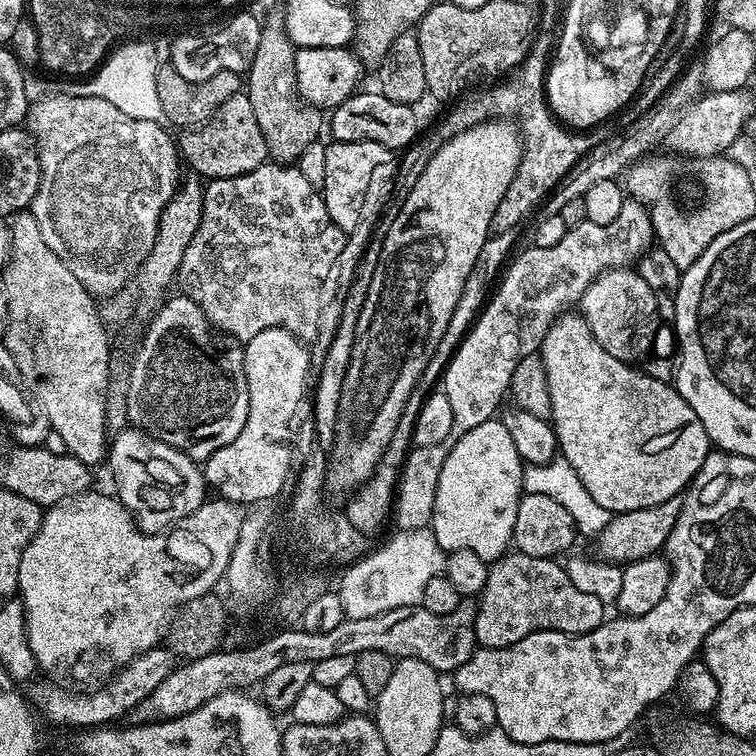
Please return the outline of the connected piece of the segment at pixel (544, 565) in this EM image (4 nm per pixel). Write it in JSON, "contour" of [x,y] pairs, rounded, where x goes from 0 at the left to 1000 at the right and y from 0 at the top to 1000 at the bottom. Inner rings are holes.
{"contour":[[[677,728],[661,737],[647,750],[643,775],[628,795],[630,817],[626,832],[630,849],[636,857],[668,857],[708,836],[746,836],[750,841],[769,841],[784,836],[802,819],[802,802],[786,786],[765,780],[751,763],[751,753],[745,745],[730,738],[701,738],[696,733]]]}

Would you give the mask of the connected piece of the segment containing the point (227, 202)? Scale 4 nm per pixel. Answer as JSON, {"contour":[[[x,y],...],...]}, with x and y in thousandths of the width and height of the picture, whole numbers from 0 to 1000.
{"contour":[[[351,214],[347,220],[341,220],[341,225],[331,225],[331,230],[283,238],[270,249],[270,280],[265,286],[265,298],[257,315],[251,315],[243,332],[235,361],[235,381],[238,376],[237,385],[250,392],[267,409],[282,435],[292,434],[294,438],[303,439],[310,448],[317,450],[316,452],[327,452],[331,447],[336,447],[336,442],[358,434],[377,434],[398,452],[409,452],[407,450],[415,448],[423,439],[423,411],[429,407],[429,374],[433,373],[444,343],[455,333],[455,317],[458,317],[456,307],[437,288],[427,258],[418,246],[405,238],[403,230],[399,230],[392,220]]]}

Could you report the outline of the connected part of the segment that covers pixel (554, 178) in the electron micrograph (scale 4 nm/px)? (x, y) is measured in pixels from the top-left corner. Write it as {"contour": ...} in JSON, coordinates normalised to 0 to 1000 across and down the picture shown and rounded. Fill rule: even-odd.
{"contour":[[[717,42],[710,46],[698,74],[688,89],[681,91],[677,99],[665,104],[669,107],[656,114],[647,112],[644,118],[630,119],[635,127],[640,127],[646,122],[648,124],[648,138],[660,147],[680,140],[680,146],[689,159],[687,159],[685,168],[690,176],[693,202],[688,210],[680,241],[675,241],[675,246],[651,290],[651,300],[657,308],[660,306],[672,307],[681,296],[690,295],[730,253],[731,258],[742,247],[747,234],[779,205],[776,201],[796,188],[791,175],[763,177],[742,164],[731,152],[724,134],[726,83],[728,53],[725,58],[725,50]],[[751,226],[754,228],[750,230]]]}

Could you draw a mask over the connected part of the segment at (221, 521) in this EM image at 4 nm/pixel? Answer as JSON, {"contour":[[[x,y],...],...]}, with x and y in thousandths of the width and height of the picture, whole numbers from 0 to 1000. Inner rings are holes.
{"contour":[[[118,648],[107,651],[104,656],[86,661],[82,667],[73,667],[62,673],[53,684],[53,694],[45,706],[45,712],[34,722],[34,728],[26,739],[24,749],[24,794],[32,803],[33,844],[37,847],[38,860],[54,885],[63,889],[74,889],[78,884],[95,884],[95,894],[101,899],[111,899],[116,894],[116,884],[122,889],[132,888],[138,897],[147,896],[149,890],[173,876],[179,868],[187,868],[189,862],[197,862],[213,851],[220,836],[220,827],[225,816],[234,807],[243,803],[246,796],[262,791],[267,786],[282,782],[286,771],[298,766],[304,733],[310,728],[310,717],[315,717],[315,701],[320,701],[324,673],[316,667],[306,667],[302,661],[290,659],[276,660],[266,667],[262,675],[257,675],[245,688],[237,693],[205,706],[192,706],[185,702],[180,687],[169,676],[169,671],[152,655],[142,656],[138,651]]]}

